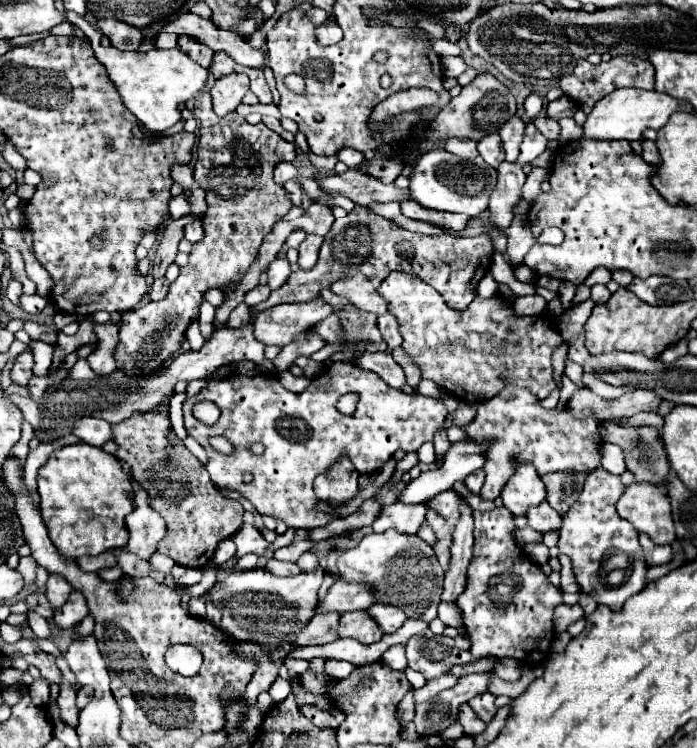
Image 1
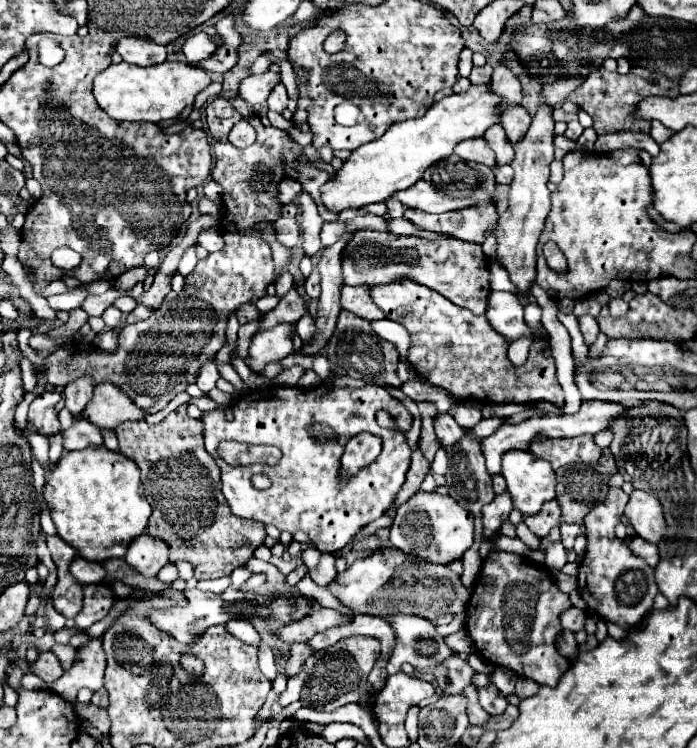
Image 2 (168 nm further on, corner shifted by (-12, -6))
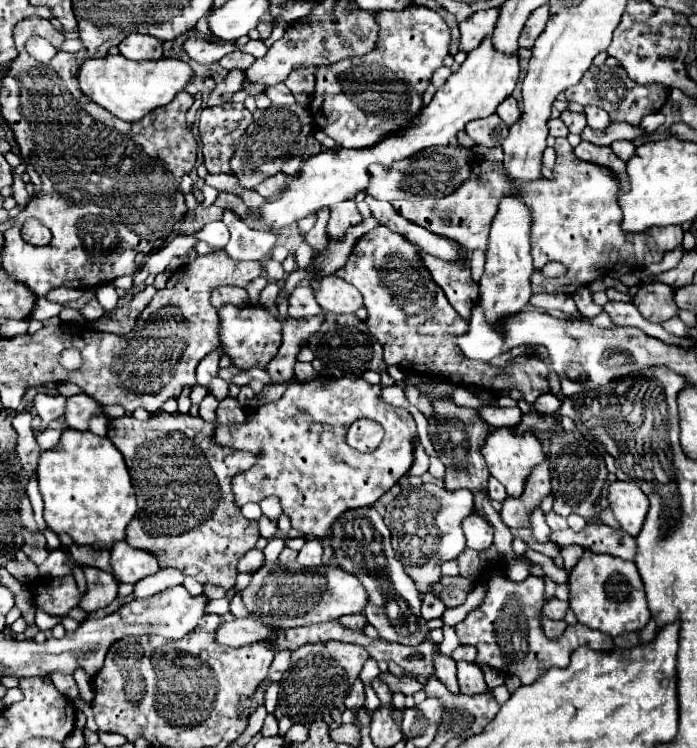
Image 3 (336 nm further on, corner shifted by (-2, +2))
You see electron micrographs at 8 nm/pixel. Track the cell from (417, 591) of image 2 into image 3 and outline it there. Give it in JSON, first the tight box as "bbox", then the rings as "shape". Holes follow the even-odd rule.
{"bbox":[242,563,366,627],"shape":[[[264,563],[254,575],[250,585],[242,591],[242,599],[250,613],[266,617],[268,625],[274,627],[300,627],[310,623],[322,623],[338,619],[342,615],[360,613],[366,607],[366,589],[354,573],[342,567],[318,565],[312,569],[302,569],[298,565],[278,565]]]}

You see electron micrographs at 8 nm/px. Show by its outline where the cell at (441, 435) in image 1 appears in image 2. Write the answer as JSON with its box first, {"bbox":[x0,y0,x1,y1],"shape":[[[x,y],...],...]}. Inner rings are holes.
{"bbox":[434,413,464,447],"shape":[[[450,413],[434,415],[434,431],[444,447],[452,447],[456,441],[460,441],[460,433],[464,433],[464,429],[454,421]]]}

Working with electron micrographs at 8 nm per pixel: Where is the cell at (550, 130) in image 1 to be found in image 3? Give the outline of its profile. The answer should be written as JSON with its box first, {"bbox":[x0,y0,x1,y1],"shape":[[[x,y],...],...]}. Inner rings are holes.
{"bbox":[560,111,586,133],"shape":[[[562,111],[560,119],[568,127],[570,133],[580,133],[586,127],[586,115],[584,113],[572,113],[572,111]]]}

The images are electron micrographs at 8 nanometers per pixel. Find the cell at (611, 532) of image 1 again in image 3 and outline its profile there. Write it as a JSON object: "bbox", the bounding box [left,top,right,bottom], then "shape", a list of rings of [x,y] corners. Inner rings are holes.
{"bbox":[568,549,650,637],"shape":[[[586,549],[576,567],[570,571],[568,585],[570,609],[578,621],[590,629],[598,629],[610,637],[616,637],[624,631],[642,629],[650,619],[642,577],[638,577],[634,561],[622,561],[620,557],[590,553],[590,549]]]}

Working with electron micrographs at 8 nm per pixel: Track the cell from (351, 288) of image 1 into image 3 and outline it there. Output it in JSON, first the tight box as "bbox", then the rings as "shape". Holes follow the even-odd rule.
{"bbox":[314,275,362,313],"shape":[[[328,275],[320,281],[320,291],[314,293],[318,305],[330,313],[356,313],[362,303],[358,289],[336,275]]]}

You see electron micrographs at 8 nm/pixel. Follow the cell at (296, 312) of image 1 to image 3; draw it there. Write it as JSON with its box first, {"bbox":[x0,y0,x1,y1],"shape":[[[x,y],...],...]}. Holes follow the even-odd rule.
{"bbox":[220,305,282,369],"shape":[[[226,305],[220,313],[220,341],[224,351],[230,355],[232,363],[240,369],[252,369],[252,367],[266,367],[270,363],[270,359],[274,359],[280,339],[282,339],[282,323],[268,311],[268,309],[260,309],[260,307],[242,307],[236,309],[234,305]]]}

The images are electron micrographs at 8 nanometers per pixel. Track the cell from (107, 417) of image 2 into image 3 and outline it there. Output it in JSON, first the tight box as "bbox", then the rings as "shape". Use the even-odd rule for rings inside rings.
{"bbox":[66,393,104,431],"shape":[[[78,393],[68,397],[68,405],[66,405],[66,423],[70,429],[78,429],[78,431],[86,431],[88,423],[92,417],[96,415],[104,415],[104,407],[98,405],[90,395],[86,393]]]}

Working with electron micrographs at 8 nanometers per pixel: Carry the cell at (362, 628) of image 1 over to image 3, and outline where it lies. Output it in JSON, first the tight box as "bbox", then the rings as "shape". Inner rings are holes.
{"bbox":[280,641,368,727],"shape":[[[328,641],[328,643],[314,643],[302,645],[302,649],[292,651],[290,669],[284,673],[280,681],[280,707],[292,717],[296,723],[310,727],[316,719],[328,715],[334,707],[342,707],[346,695],[350,693],[350,685],[358,679],[358,673],[368,659],[368,653],[362,645],[342,643],[342,641]]]}

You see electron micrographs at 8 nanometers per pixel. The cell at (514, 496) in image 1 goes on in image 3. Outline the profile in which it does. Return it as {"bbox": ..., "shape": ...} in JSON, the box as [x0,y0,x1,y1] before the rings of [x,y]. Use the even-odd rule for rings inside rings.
{"bbox":[482,427,546,497],"shape":[[[500,427],[494,429],[486,437],[486,445],[482,447],[482,455],[486,459],[488,471],[492,477],[496,477],[504,487],[510,497],[520,497],[524,493],[526,481],[534,469],[534,465],[540,465],[546,461],[546,453],[542,449],[542,443],[536,439],[534,433],[524,433],[524,435],[514,435],[510,427]]]}

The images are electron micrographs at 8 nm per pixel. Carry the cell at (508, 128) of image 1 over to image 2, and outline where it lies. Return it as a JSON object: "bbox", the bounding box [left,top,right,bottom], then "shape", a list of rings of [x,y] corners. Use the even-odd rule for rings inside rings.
{"bbox":[502,105,530,143],"shape":[[[512,105],[512,107],[508,107],[504,113],[502,113],[504,117],[502,117],[502,127],[506,129],[506,133],[508,133],[508,139],[512,141],[512,143],[516,143],[516,141],[520,141],[520,137],[524,137],[524,133],[528,131],[528,125],[530,125],[530,115],[528,115],[528,111],[522,107],[522,105]]]}

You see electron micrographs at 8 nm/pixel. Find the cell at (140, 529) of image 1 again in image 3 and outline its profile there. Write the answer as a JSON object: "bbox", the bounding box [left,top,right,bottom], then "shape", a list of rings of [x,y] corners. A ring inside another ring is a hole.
{"bbox":[112,541,160,583],"shape":[[[118,541],[118,545],[112,547],[112,573],[120,583],[136,583],[160,569],[158,559],[152,553],[146,553],[142,549],[130,549],[126,541]]]}

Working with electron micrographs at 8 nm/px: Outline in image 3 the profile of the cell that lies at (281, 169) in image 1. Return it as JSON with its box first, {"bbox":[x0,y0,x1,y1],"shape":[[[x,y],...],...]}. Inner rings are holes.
{"bbox":[256,173,288,199],"shape":[[[278,173],[278,175],[274,175],[274,177],[266,177],[266,181],[262,181],[260,185],[256,185],[256,191],[258,191],[262,197],[268,199],[268,197],[284,191],[284,189],[286,189],[286,181],[288,181],[288,177],[286,177],[284,173]]]}

